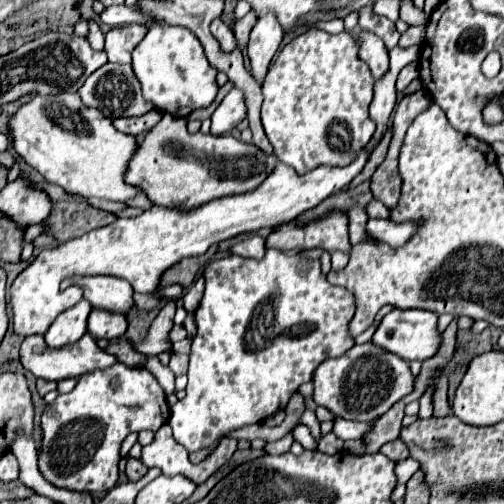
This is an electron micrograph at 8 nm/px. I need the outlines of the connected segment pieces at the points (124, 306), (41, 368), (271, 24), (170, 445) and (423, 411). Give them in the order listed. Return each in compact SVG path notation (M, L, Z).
M70 277L62 281L62 287L78 285L84 291L84 297L92 303L96 309L106 309L106 311L116 311L116 313L128 313L130 307L134 305L132 301L132 287L128 281L120 281L116 277Z
M86 333L80 341L66 345L62 349L50 349L44 341L44 337L40 335L32 335L26 337L22 347L20 347L20 363L24 365L26 371L30 371L36 379L44 379L44 381L60 381L60 379L70 379L70 377L80 377L84 373L90 373L94 369L106 369L110 365L116 363L116 357L108 355L106 351L102 351L96 341Z
M272 11L258 17L256 25L252 27L250 43L248 43L248 57L250 57L252 73L258 83L264 81L268 65L270 65L272 57L276 55L276 51L282 43L282 37L284 37L282 25L278 23L278 19Z
M162 425L154 435L154 441L142 449L140 461L148 469L158 467L164 475L184 475L192 483L200 485L234 455L236 443L236 439L222 439L216 451L206 461L194 465L188 459L188 451L172 437L172 427Z
M430 387L428 393L426 393L426 397L420 399L418 419L428 419L428 417L432 417L432 389L434 389L434 387Z

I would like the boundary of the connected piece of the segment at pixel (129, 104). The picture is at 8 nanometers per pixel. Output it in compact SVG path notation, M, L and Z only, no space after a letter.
M106 63L98 71L94 71L86 83L80 87L80 97L82 103L88 107L100 109L106 117L118 119L118 117L140 117L146 115L148 111L154 109L150 101L144 101L140 83L136 81L136 75L132 71L132 65L116 65L116 63Z

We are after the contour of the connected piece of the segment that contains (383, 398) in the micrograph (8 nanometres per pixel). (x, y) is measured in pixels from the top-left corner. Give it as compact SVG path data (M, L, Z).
M374 343L354 345L342 357L322 361L316 367L312 381L314 403L326 407L334 417L348 421L372 421L414 389L414 375L410 373L408 363Z

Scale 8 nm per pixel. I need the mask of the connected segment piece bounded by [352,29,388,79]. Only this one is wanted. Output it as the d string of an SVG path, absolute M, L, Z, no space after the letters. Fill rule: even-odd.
M364 29L352 33L352 37L360 45L358 57L370 67L372 77L380 79L388 71L388 49L386 49L384 41L380 37L376 37L374 33L364 31Z

